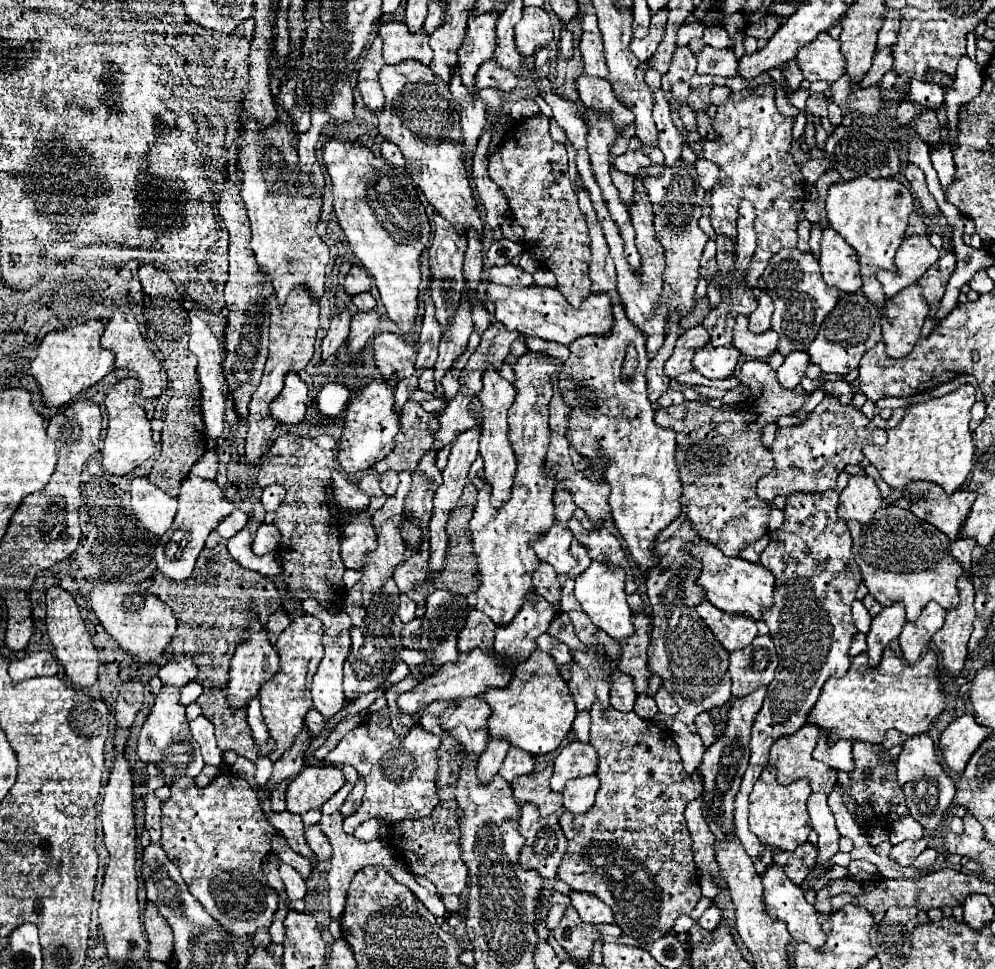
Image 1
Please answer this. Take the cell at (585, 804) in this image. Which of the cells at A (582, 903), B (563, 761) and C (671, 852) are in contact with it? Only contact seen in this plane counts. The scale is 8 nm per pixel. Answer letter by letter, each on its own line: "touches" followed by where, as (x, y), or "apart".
A: apart
B: touches (575, 778)
C: touches (593, 802)

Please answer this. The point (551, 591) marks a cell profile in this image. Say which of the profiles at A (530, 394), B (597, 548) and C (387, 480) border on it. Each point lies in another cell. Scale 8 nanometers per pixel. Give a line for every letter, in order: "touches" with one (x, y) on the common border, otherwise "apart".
A: touches (531, 578)
B: apart
C: apart

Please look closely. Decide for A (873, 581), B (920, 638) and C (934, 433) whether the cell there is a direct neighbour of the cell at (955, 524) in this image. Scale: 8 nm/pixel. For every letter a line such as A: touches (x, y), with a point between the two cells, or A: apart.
A: touches (925, 521)
B: apart
C: touches (930, 482)

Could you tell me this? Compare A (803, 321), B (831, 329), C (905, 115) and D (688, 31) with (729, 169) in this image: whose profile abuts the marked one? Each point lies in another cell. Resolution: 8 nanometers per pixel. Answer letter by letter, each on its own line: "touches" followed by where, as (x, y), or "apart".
A: touches (773, 256)
B: apart
C: apart
D: apart

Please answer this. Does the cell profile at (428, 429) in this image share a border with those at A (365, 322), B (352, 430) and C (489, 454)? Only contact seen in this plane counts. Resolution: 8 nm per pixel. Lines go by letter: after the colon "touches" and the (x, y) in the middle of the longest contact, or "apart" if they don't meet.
A: apart
B: touches (393, 441)
C: apart

